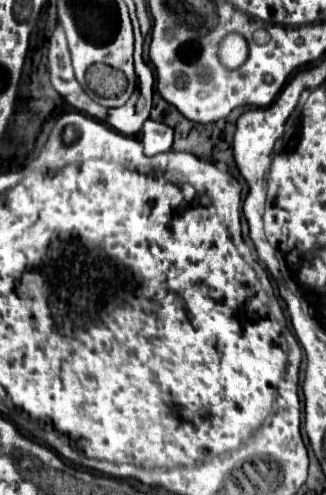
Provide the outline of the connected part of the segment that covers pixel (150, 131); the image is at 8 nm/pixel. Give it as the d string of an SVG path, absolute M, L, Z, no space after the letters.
M147 119L143 123L143 129L141 129L143 137L141 137L141 143L145 147L145 155L157 155L161 151L169 151L171 149L171 143L173 143L173 129L167 127L165 123L159 123L159 121L153 121L153 119Z

